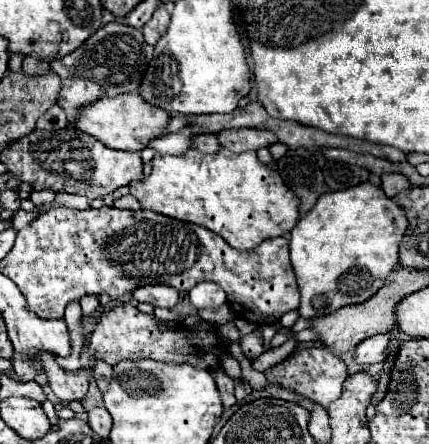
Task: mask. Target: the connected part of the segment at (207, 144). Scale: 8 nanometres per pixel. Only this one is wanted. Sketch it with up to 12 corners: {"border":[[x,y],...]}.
{"border":[[214,134],[192,138],[190,146],[200,152],[220,148]]}

